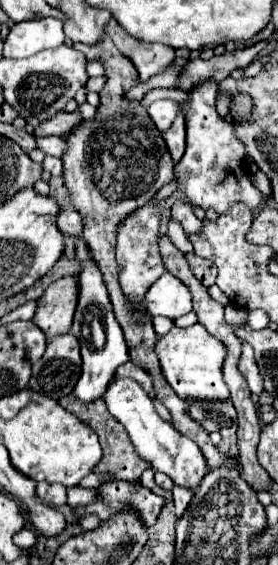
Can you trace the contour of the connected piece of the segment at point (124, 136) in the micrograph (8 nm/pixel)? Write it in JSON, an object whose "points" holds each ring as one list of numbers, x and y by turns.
{"points":[[104,35,102,41,94,47,78,45,78,51,82,51,88,61,100,61,104,65,106,85,100,91,100,107,98,107,94,121,82,123,66,137,68,149,62,157,64,185,70,193,74,209,78,209,78,213,82,213,82,221,84,221,82,239,90,245,92,257,98,263,98,267,106,279,110,301,114,305,114,315,124,331,124,337,126,337,130,361,134,361,138,367,142,367,146,373,150,373,150,377,154,381,156,399,164,407,168,407,168,411,172,413,172,425,176,427,178,433,190,437,202,449,202,453,208,461,208,467,212,469,212,467,226,463,226,457,220,455,218,449,210,443,208,433,194,419,186,417,186,403,174,393,174,389,170,389,170,385,166,385,166,379,162,377,162,371,158,365,158,357,152,351,152,347,158,339,158,335,154,333,154,327,152,327,152,319,148,313,136,315,134,309,130,311,130,303,126,301,122,287,118,285,118,263,114,259,116,227,120,225,120,221,128,213,132,213,140,205,154,199,154,195,174,179,174,171,172,171,174,163,170,159,170,153,166,149,166,143,164,143,160,131,150,121,146,109,142,109,140,103,128,103,122,99,122,95,138,83,138,73,136,73,134,65,114,47,114,43,110,41,108,35]]}

